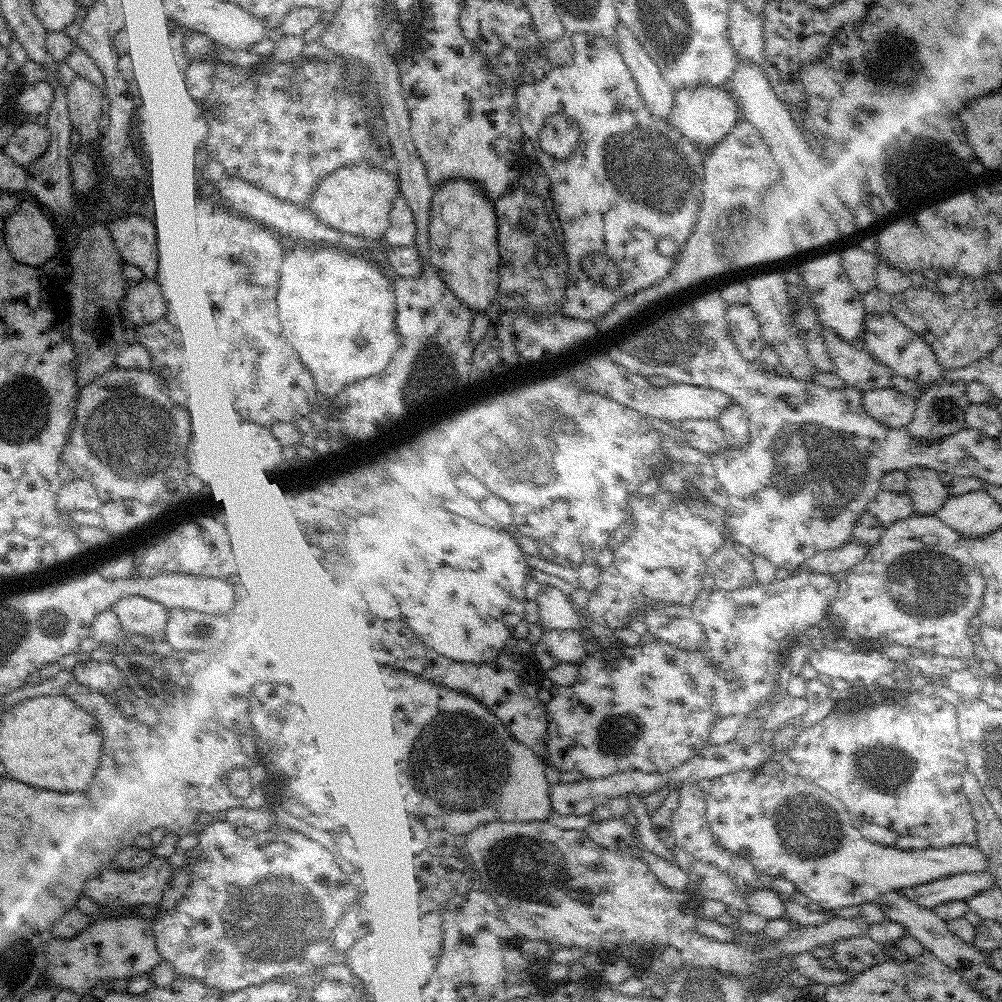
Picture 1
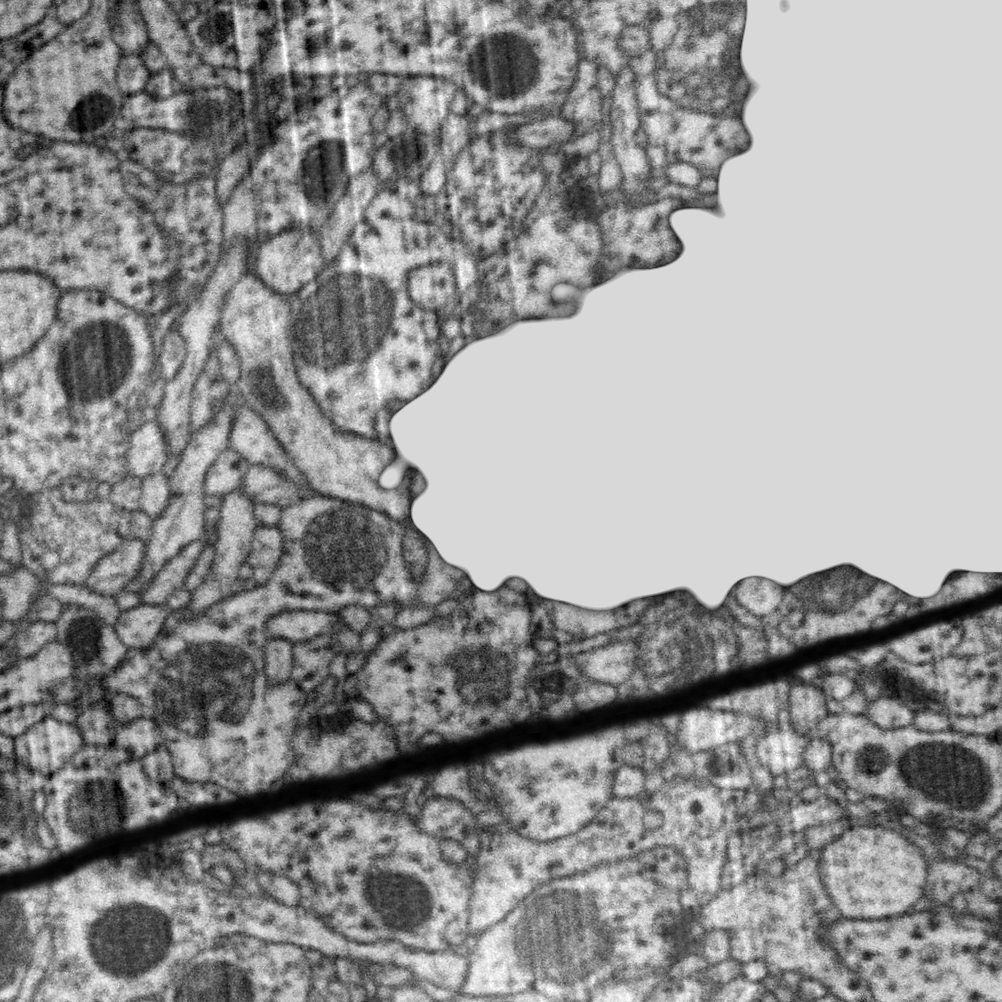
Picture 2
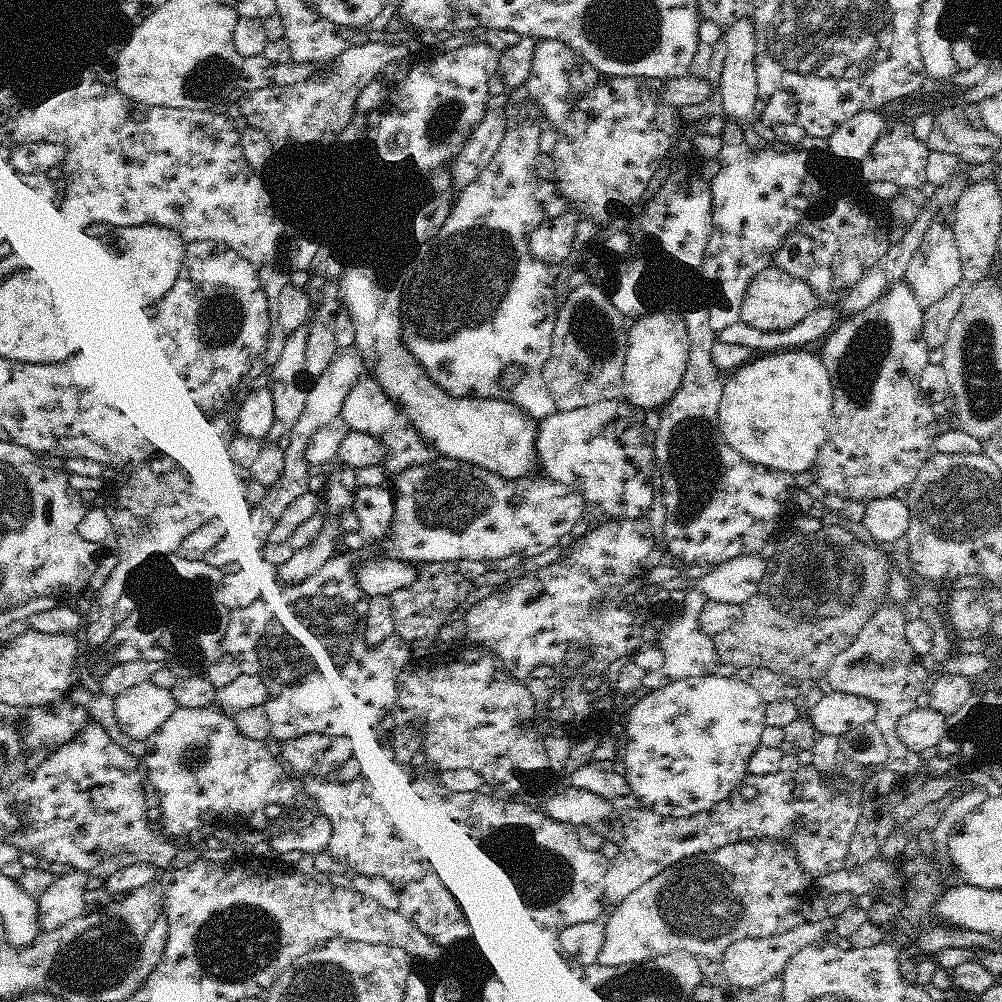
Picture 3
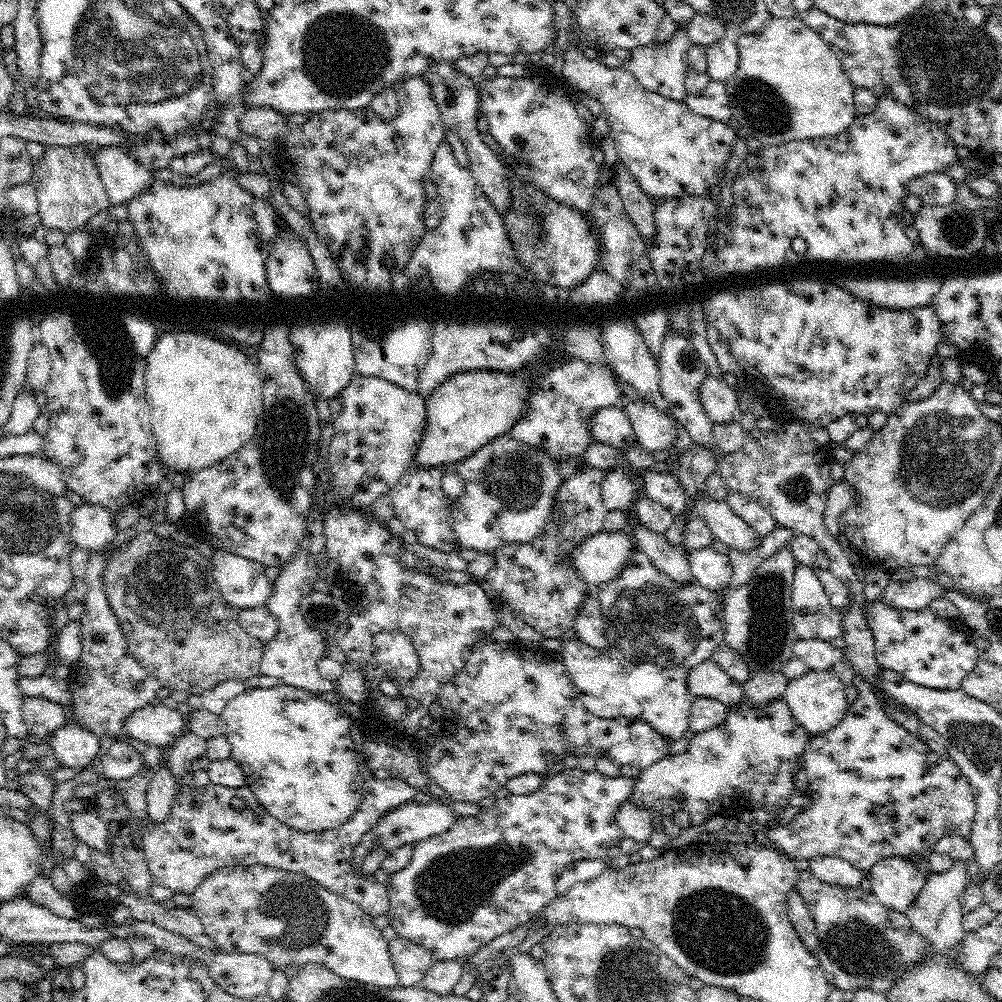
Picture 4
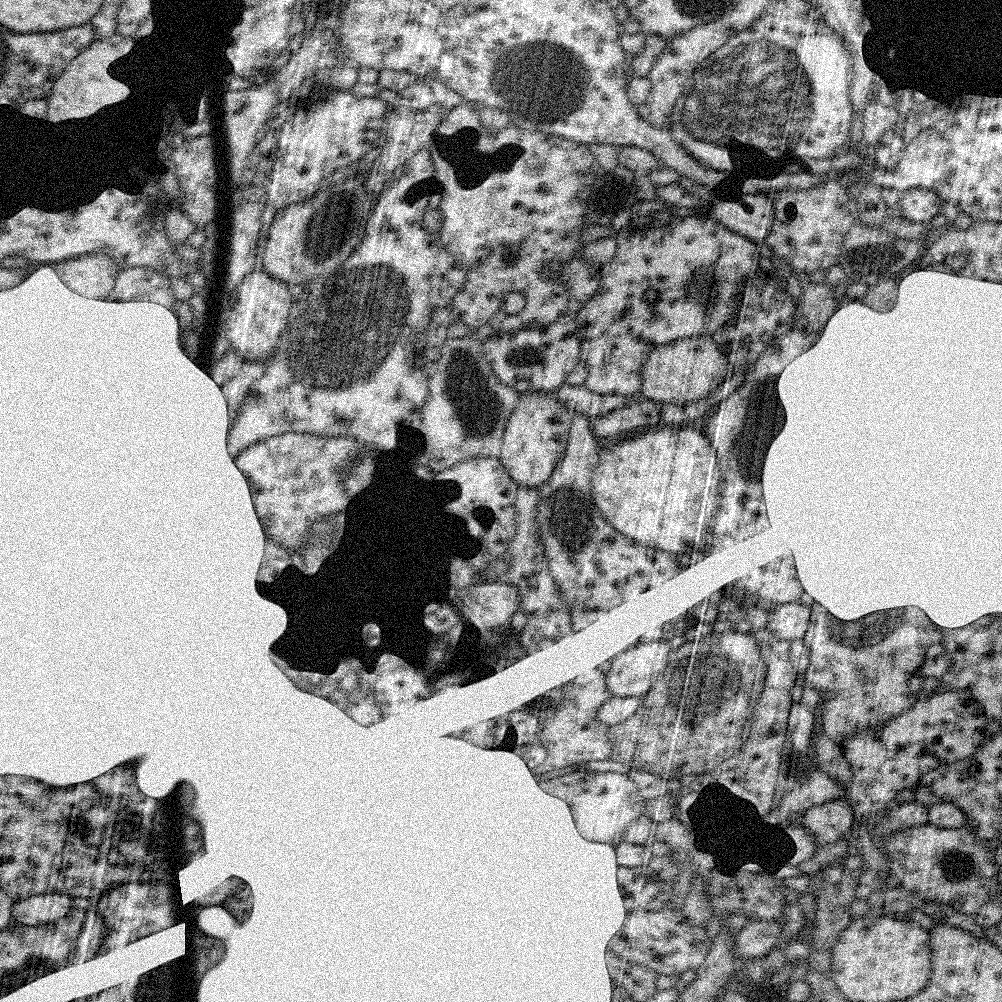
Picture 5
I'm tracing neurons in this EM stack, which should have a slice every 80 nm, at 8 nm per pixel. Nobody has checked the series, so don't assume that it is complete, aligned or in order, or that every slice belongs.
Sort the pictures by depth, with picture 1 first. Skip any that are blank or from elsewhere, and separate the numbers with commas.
1, 2, 3, 4, 5

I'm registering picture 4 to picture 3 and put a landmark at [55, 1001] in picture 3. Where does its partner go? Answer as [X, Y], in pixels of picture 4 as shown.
[907, 991]

